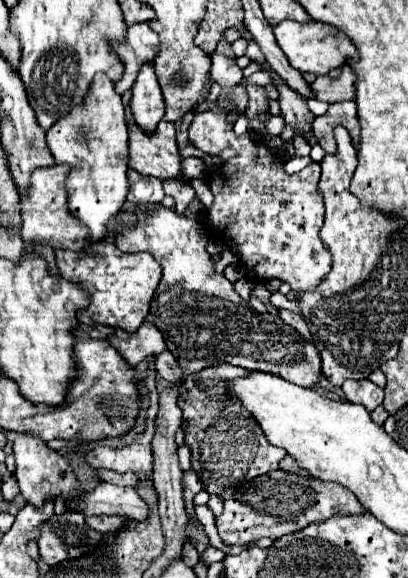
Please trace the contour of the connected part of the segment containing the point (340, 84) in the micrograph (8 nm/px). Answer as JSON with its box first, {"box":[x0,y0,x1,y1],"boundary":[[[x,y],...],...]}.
{"box":[312,66,354,104],"boundary":[[[342,66],[340,74],[336,78],[330,76],[318,76],[316,82],[312,82],[312,90],[318,100],[334,104],[334,102],[344,102],[344,100],[354,100],[352,88],[354,88],[354,72],[348,66]]]}

